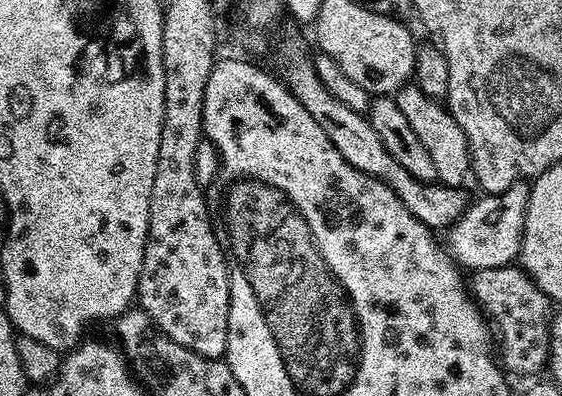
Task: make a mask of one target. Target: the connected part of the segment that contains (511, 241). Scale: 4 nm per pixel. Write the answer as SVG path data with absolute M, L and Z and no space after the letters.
M522 181L514 183L501 194L484 194L469 205L459 220L447 227L446 249L456 259L457 266L473 272L511 266L519 259L529 189L529 183Z

